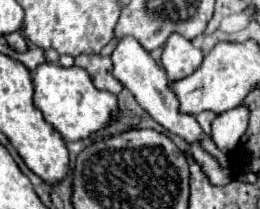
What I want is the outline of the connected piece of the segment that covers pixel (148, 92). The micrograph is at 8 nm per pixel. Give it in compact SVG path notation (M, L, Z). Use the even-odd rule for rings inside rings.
M132 37L120 39L120 43L116 45L116 49L114 49L114 53L112 53L112 63L114 63L114 69L112 69L114 77L116 77L126 89L132 91L132 95L136 97L136 101L146 109L146 113L150 113L150 117L152 117L154 121L158 121L158 123L160 123L164 129L168 129L170 133L180 135L180 137L186 139L188 143L194 143L196 139L200 139L200 141L202 141L202 147L204 147L208 153L212 153L212 155L220 161L222 167L228 167L228 165L230 165L228 155L222 153L222 151L214 145L214 141L202 133L202 129L200 129L200 125L196 123L196 119L194 119L192 115L184 115L184 113L178 111L178 99L176 99L176 95L170 91L170 87L168 87L166 71L160 71L158 63L150 57L148 51L144 51L144 47L140 47L140 43L136 43L136 39L132 39Z

